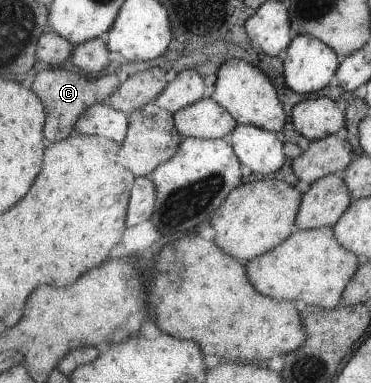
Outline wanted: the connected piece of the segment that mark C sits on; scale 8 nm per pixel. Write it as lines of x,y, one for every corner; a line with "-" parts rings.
61,66
39,71
35,75
31,88
41,98
47,111
44,128
45,137
48,137
51,142
59,142
64,137
70,137
82,113
93,105
107,103
109,97
120,87
120,77
118,77
117,73
102,75
98,79
88,79
88,77
84,77
80,73
62,69

